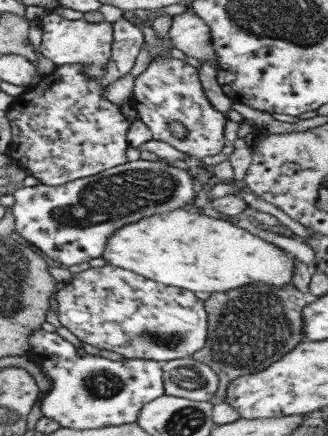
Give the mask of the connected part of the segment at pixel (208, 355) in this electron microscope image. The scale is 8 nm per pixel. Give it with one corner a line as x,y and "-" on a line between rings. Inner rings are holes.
258,282
256,286
246,286
232,292
210,293
203,301
207,314
207,332
205,343
200,350
191,354
198,362
209,366
218,378
216,400
226,396
228,382
246,374
254,374
276,362
278,358
290,352
302,338
302,311
309,303
310,296
302,294
296,288
285,286
274,289
-
244,300
256,300
244,308

